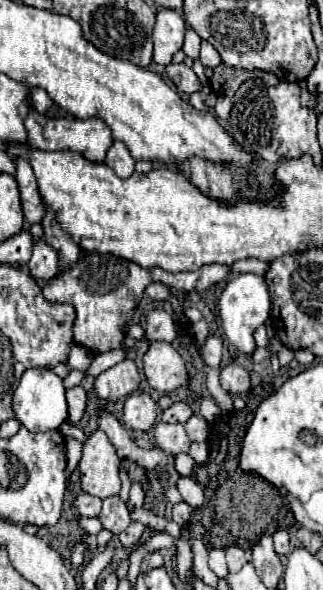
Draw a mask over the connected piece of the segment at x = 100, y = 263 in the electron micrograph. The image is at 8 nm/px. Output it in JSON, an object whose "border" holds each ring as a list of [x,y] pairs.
{"border":[[[83,251],[77,263],[71,263],[67,269],[57,271],[57,275],[45,283],[43,297],[53,303],[71,303],[75,307],[77,319],[73,327],[73,339],[77,345],[91,349],[91,355],[99,355],[123,345],[127,321],[131,319],[149,283],[153,283],[151,271],[139,267],[137,263],[125,261],[115,255]]]}

